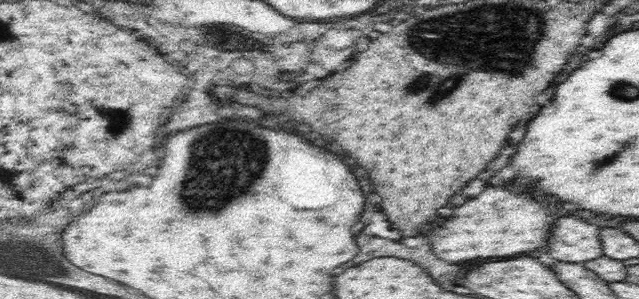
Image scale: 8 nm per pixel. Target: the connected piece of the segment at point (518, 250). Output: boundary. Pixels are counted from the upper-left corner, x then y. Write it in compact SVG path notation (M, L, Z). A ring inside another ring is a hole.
M487 187L481 195L469 199L433 231L431 245L437 257L449 263L475 257L513 257L543 247L551 235L553 221L549 209L535 197L507 187Z

